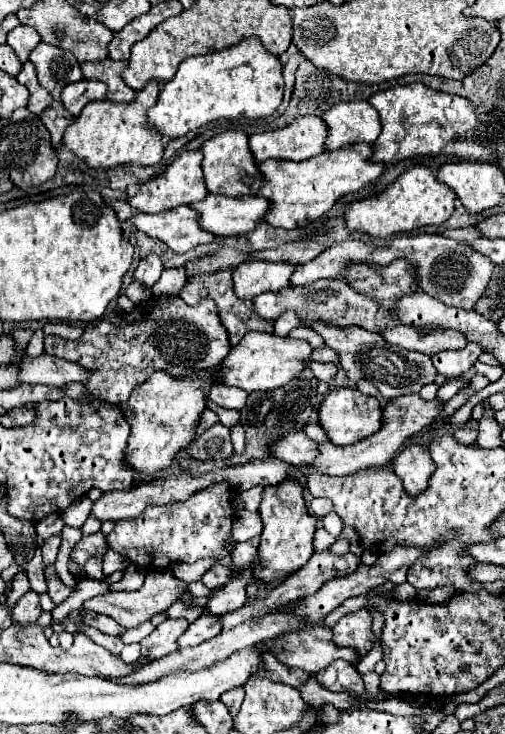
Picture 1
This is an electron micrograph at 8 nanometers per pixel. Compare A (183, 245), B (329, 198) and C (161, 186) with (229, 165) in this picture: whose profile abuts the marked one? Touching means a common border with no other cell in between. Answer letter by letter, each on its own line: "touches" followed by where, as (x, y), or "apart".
A: apart
B: touches (258, 170)
C: touches (202, 171)

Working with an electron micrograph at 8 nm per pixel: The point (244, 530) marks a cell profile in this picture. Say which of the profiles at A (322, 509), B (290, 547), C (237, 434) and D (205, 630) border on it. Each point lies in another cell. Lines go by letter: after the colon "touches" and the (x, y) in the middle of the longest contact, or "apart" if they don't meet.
A: apart
B: touches (261, 522)
C: apart
D: apart

